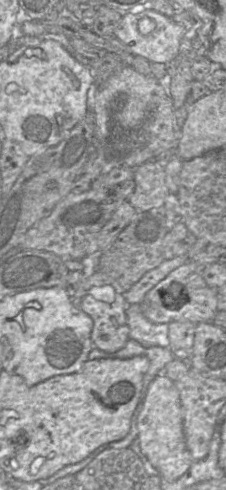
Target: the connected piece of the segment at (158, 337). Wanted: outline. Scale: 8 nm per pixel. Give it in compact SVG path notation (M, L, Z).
M130 304L126 309L129 337L143 347L169 347L169 326L166 323L153 323L142 313L140 304Z

